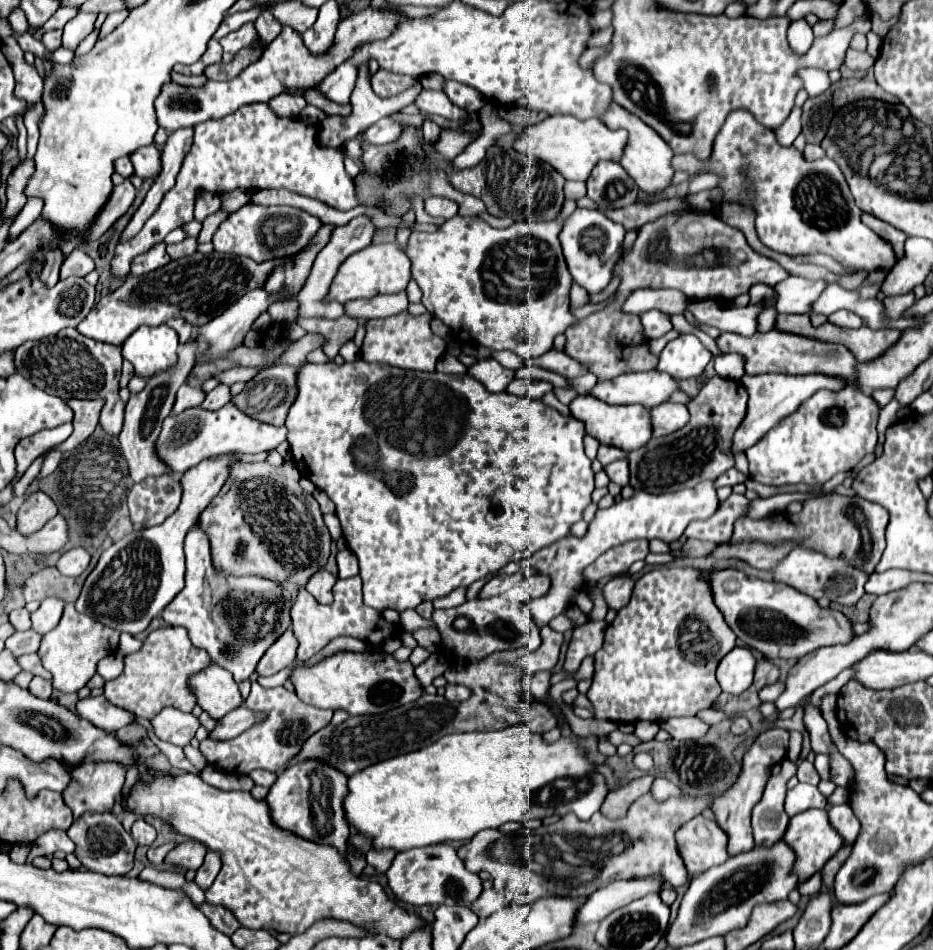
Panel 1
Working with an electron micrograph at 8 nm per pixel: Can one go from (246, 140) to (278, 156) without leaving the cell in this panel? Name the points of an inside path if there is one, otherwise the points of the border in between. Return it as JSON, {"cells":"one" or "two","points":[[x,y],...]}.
{"cells":"one","points":[[281,151]]}

